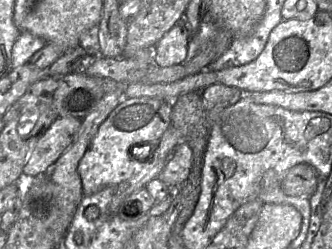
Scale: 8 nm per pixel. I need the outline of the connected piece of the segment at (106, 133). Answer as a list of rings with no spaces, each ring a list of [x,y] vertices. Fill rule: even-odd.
[[[123,98],[99,126],[79,162],[78,173],[83,195],[92,195],[105,186],[119,184],[140,172],[146,163],[140,163],[139,159],[146,156],[146,151],[144,148],[139,150],[139,146],[143,143],[152,146],[158,144],[163,133],[171,125],[171,112],[172,102],[159,98]]]

